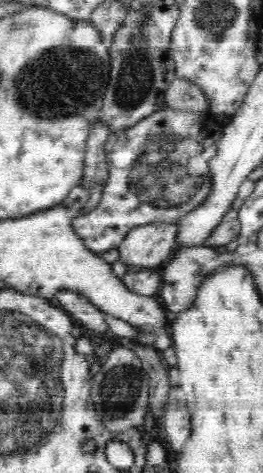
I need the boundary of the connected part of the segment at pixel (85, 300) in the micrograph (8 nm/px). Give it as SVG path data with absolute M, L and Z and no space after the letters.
M60 290L54 297L68 315L72 315L73 321L78 325L84 325L86 329L96 332L105 332L108 328L106 314L93 304L88 297L74 290Z

